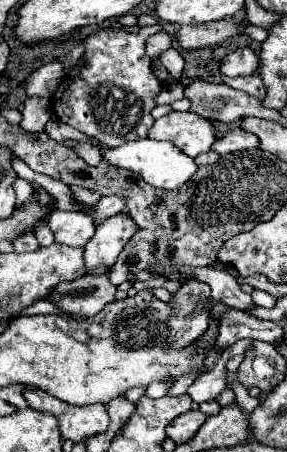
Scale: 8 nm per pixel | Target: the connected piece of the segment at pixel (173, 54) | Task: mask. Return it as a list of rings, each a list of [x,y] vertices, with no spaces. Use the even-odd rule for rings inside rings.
[[[170,48],[170,50],[164,50],[160,56],[158,56],[158,62],[170,72],[170,76],[178,82],[180,80],[180,74],[182,74],[182,68],[184,68],[184,60],[180,56],[178,50]]]

